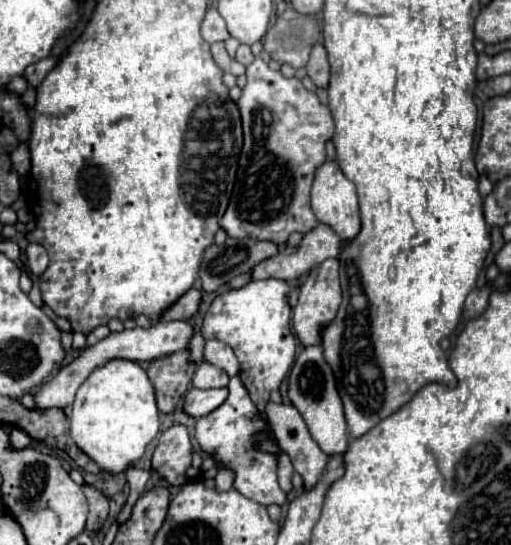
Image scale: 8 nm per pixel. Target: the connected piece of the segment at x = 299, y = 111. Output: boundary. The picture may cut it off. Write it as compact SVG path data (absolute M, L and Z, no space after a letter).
M255 58L245 74L247 84L237 102L243 120L243 148L239 154L235 188L227 212L221 218L221 228L231 238L259 238L283 244L291 232L307 234L317 226L317 218L309 206L309 190L315 168L325 162L325 142L331 140L335 124L329 108L323 106L317 94L309 92L299 78L285 78L281 72L271 70L261 58Z

